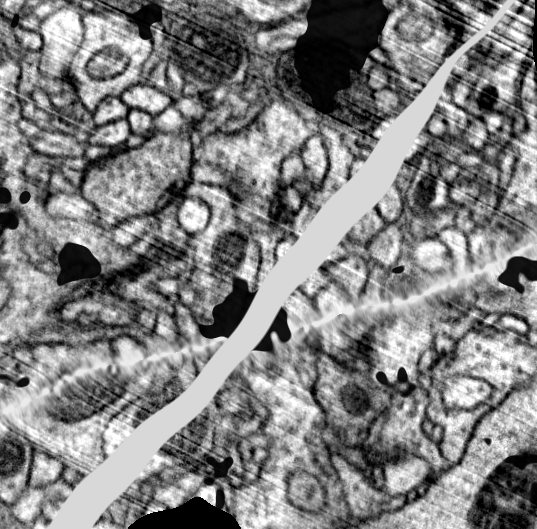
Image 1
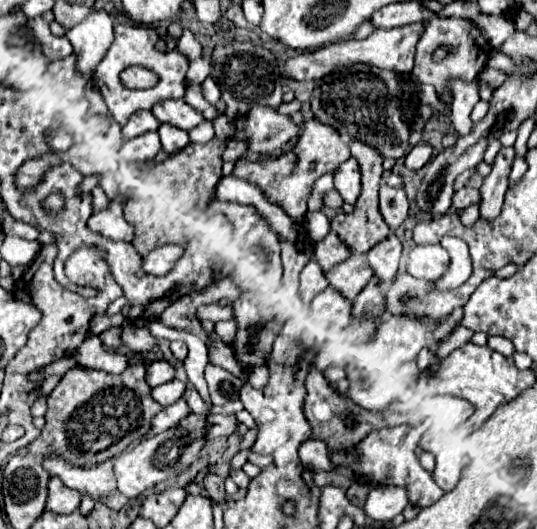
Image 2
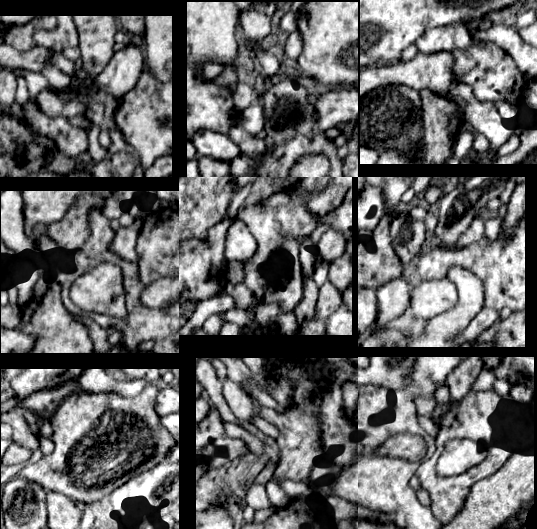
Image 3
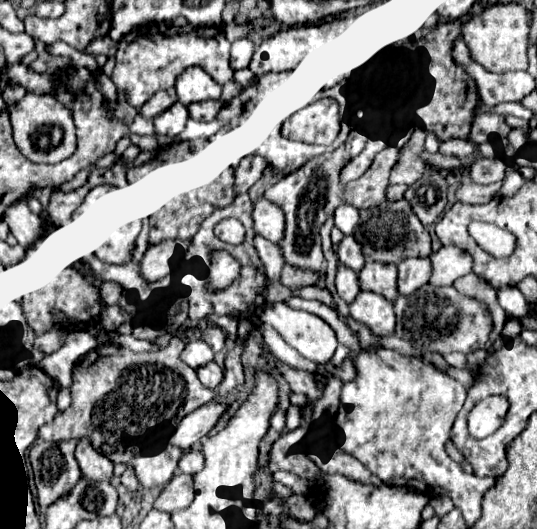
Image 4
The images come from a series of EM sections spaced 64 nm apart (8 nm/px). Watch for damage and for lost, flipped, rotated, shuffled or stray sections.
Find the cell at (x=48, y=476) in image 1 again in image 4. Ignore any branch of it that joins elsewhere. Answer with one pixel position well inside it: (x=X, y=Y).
(x=96, y=467)

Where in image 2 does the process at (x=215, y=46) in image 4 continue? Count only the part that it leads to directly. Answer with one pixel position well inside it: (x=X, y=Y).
(x=133, y=45)

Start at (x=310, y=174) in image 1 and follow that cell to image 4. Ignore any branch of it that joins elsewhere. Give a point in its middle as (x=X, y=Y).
(x=410, y=168)

